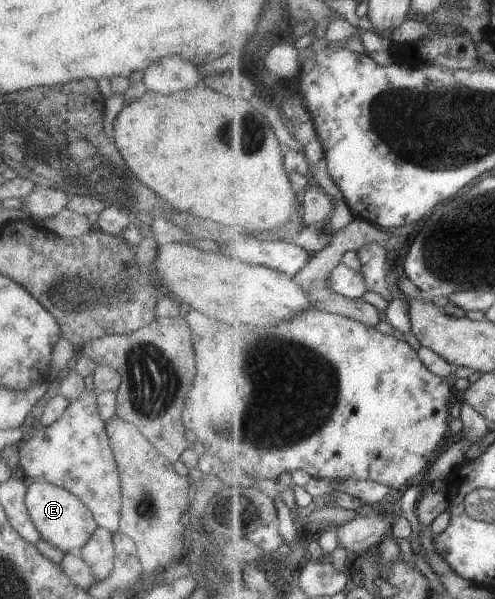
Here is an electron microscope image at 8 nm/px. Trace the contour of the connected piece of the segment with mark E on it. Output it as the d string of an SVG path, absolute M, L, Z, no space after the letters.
M33 481L26 487L24 504L39 537L63 553L74 553L93 535L98 526L91 512L72 493L52 483Z

